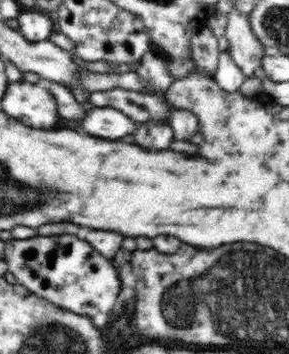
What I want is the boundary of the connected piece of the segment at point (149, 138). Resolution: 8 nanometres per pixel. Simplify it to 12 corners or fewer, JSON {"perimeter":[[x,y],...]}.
{"perimeter":[[169,119],[138,125],[133,143],[147,151],[169,150]]}

